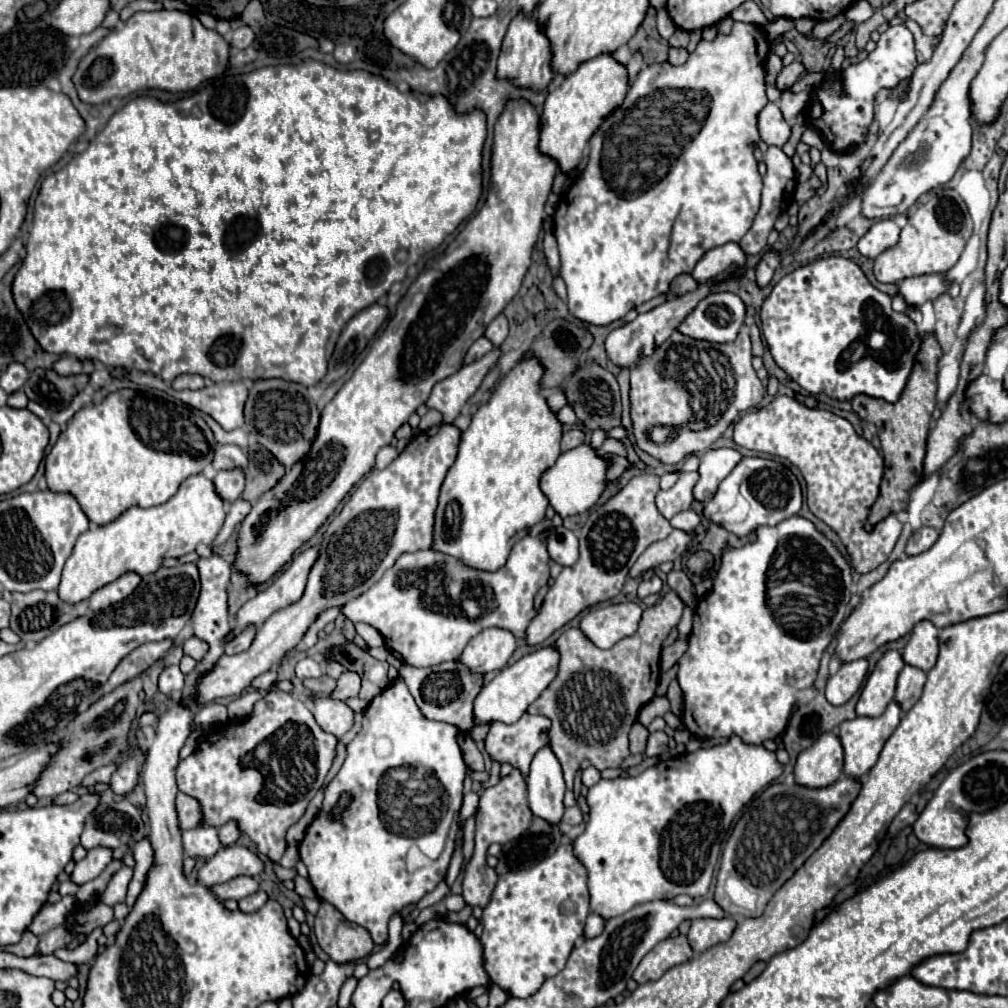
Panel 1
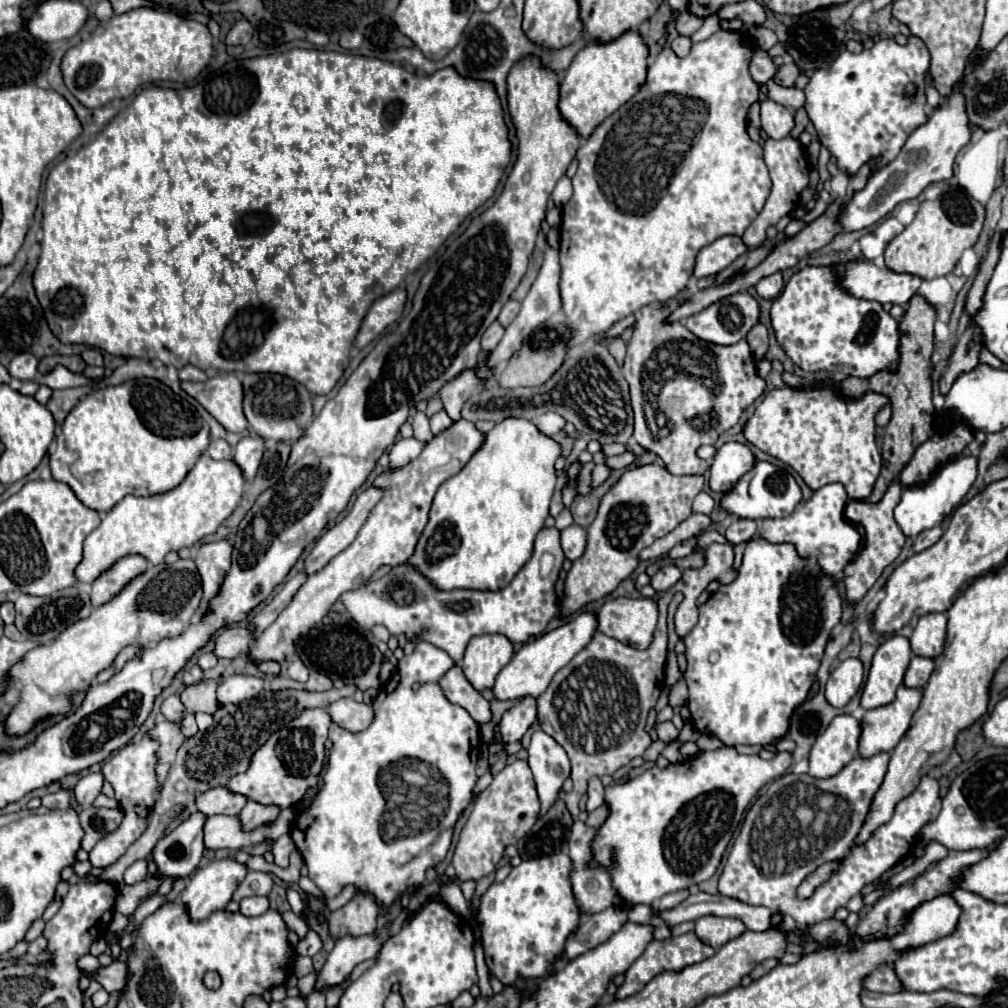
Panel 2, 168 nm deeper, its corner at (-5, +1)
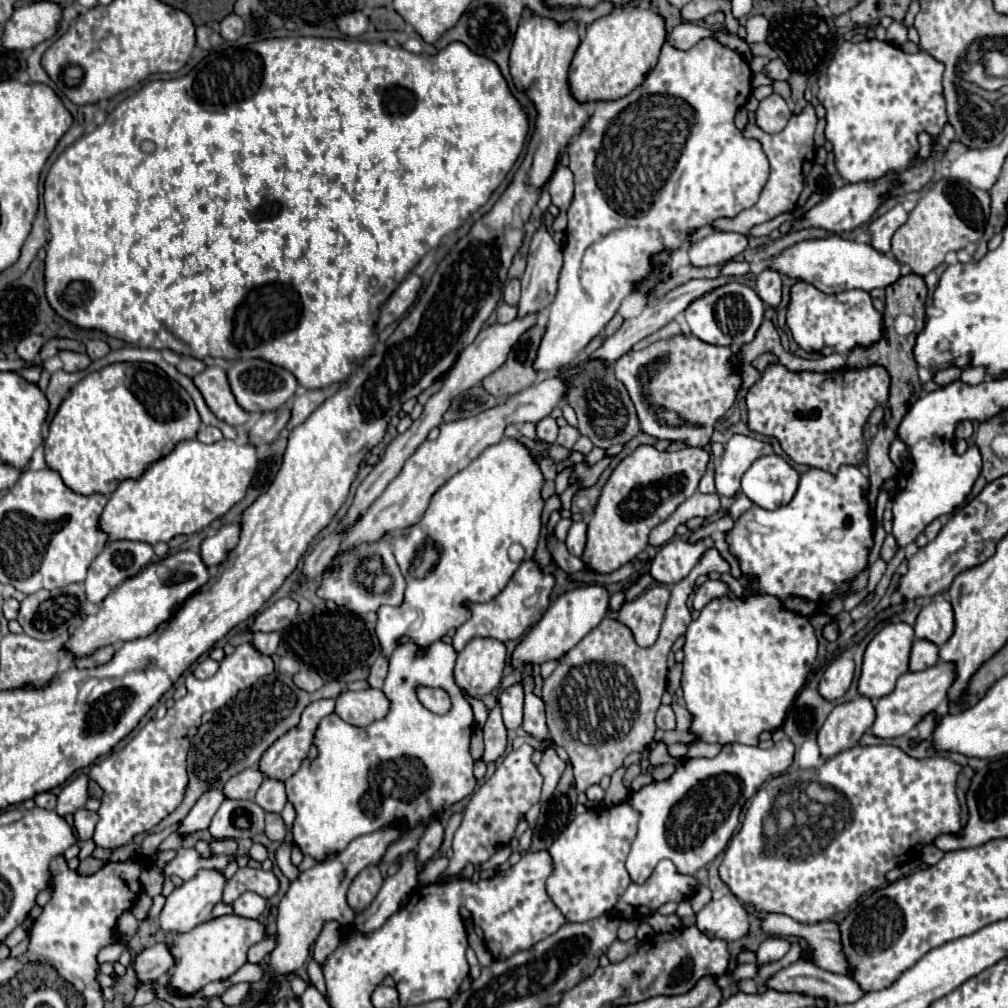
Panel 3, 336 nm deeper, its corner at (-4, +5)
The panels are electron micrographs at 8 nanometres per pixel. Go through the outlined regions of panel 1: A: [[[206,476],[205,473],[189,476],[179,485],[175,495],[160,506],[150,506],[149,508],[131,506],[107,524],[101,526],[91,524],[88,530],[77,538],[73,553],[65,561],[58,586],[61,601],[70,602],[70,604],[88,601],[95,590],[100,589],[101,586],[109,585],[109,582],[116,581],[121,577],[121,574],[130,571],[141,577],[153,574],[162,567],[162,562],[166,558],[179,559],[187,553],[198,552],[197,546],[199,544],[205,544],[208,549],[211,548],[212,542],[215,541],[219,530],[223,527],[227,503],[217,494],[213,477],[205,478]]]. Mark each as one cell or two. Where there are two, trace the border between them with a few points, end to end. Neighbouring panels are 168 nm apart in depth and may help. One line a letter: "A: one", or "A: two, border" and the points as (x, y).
A: one

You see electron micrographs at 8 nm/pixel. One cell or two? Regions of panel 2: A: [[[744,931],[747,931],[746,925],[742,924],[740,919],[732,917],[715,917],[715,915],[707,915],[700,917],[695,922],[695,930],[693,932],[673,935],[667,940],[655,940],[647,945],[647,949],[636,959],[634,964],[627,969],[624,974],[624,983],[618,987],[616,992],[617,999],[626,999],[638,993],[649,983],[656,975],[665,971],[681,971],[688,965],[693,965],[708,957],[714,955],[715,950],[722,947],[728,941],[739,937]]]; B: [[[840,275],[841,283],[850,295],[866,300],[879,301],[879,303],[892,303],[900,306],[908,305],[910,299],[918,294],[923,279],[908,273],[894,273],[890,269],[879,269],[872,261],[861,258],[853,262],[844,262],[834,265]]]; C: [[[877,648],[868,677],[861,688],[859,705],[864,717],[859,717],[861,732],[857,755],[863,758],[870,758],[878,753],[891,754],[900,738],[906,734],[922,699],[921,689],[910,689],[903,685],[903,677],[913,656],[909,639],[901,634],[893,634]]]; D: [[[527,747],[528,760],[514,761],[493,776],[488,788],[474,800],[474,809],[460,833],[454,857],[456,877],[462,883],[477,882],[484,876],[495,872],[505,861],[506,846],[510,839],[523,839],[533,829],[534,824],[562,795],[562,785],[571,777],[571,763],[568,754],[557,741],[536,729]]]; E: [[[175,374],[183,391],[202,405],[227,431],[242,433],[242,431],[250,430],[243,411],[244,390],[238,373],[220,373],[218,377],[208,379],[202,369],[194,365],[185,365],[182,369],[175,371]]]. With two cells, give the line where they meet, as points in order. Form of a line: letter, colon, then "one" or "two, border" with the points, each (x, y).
A: two, border (693, 931), (701, 940), (715, 949)
B: one
C: two, border (902, 683), (896, 689), (894, 698), (888, 704), (863, 711)
D: two, border (527, 761), (540, 805), (537, 814), (538, 818)
E: two, border (208, 379), (202, 381), (182, 380), (179, 382)

